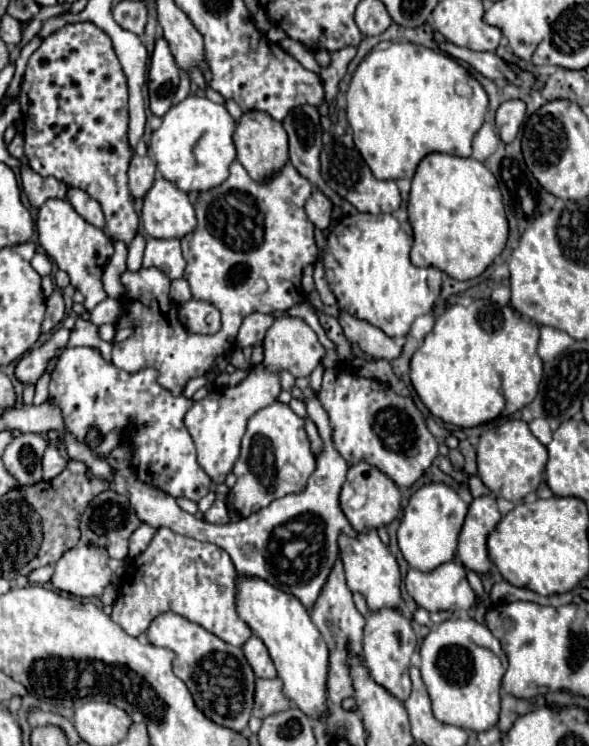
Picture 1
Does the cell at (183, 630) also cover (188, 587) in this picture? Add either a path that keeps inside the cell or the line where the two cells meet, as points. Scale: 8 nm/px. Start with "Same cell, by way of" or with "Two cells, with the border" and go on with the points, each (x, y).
Two cells, with the border (144, 633), (157, 615), (173, 611), (173, 613), (185, 617), (191, 623), (201, 625), (203, 629), (210, 631), (213, 635), (217, 635), (222, 640)

